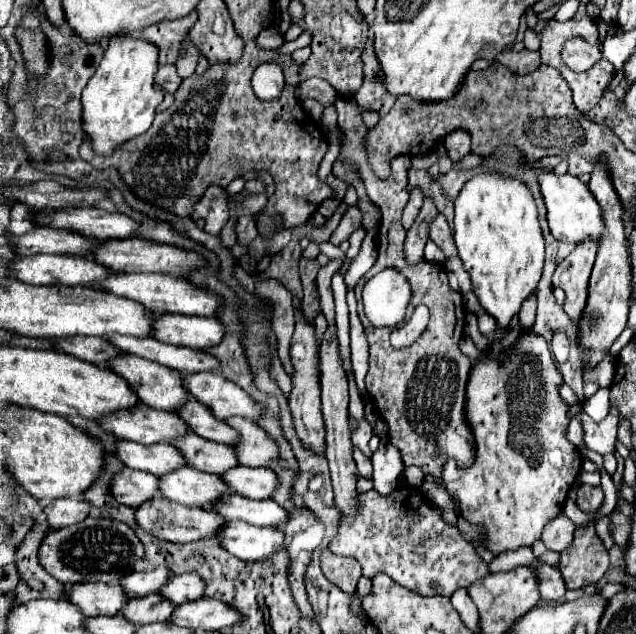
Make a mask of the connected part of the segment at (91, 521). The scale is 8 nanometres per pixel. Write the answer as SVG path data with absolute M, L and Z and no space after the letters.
M89 516L81 524L51 530L41 542L39 560L43 568L63 584L79 582L105 582L115 584L125 574L131 574L131 564L145 558L145 546L135 530L105 516Z

